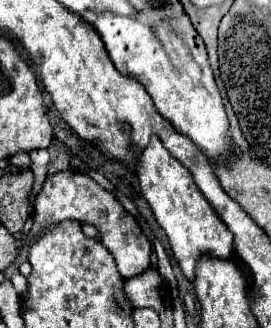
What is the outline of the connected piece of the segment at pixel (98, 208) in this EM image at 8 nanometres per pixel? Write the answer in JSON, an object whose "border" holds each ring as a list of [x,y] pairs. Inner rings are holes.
{"border":[[[75,170],[55,172],[55,174],[47,176],[43,190],[35,202],[35,218],[33,218],[33,230],[29,232],[29,238],[39,234],[47,224],[55,224],[55,222],[63,222],[63,220],[77,220],[77,222],[93,224],[97,228],[103,244],[115,256],[117,268],[123,278],[133,278],[149,268],[151,242],[145,238],[145,234],[141,232],[135,218],[113,198],[111,192],[101,188],[89,176],[75,172]]]}

